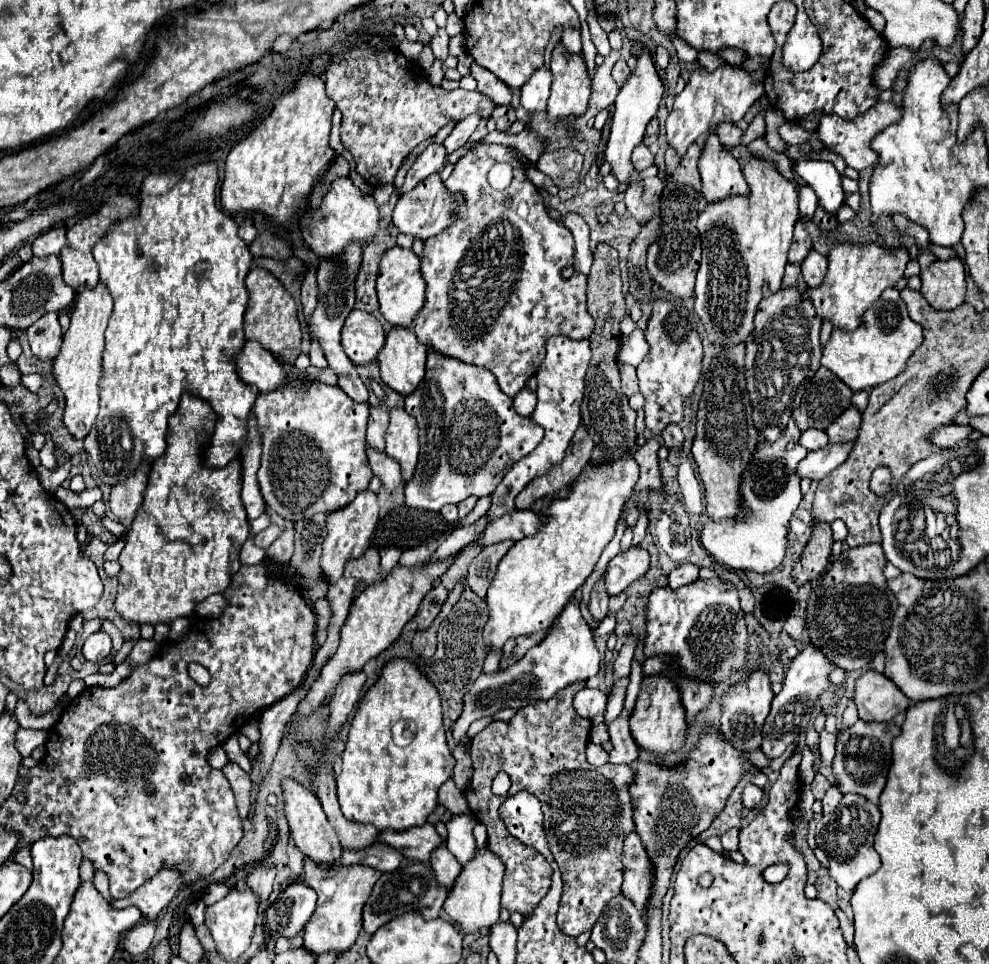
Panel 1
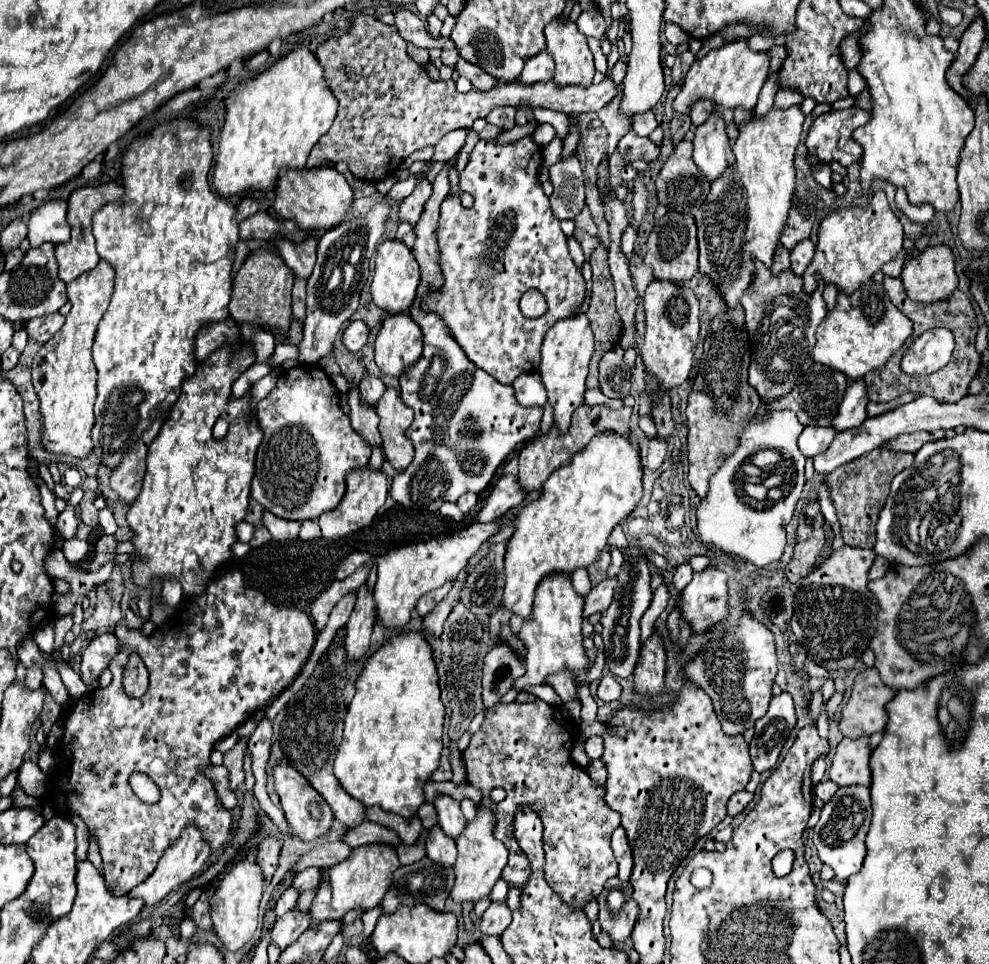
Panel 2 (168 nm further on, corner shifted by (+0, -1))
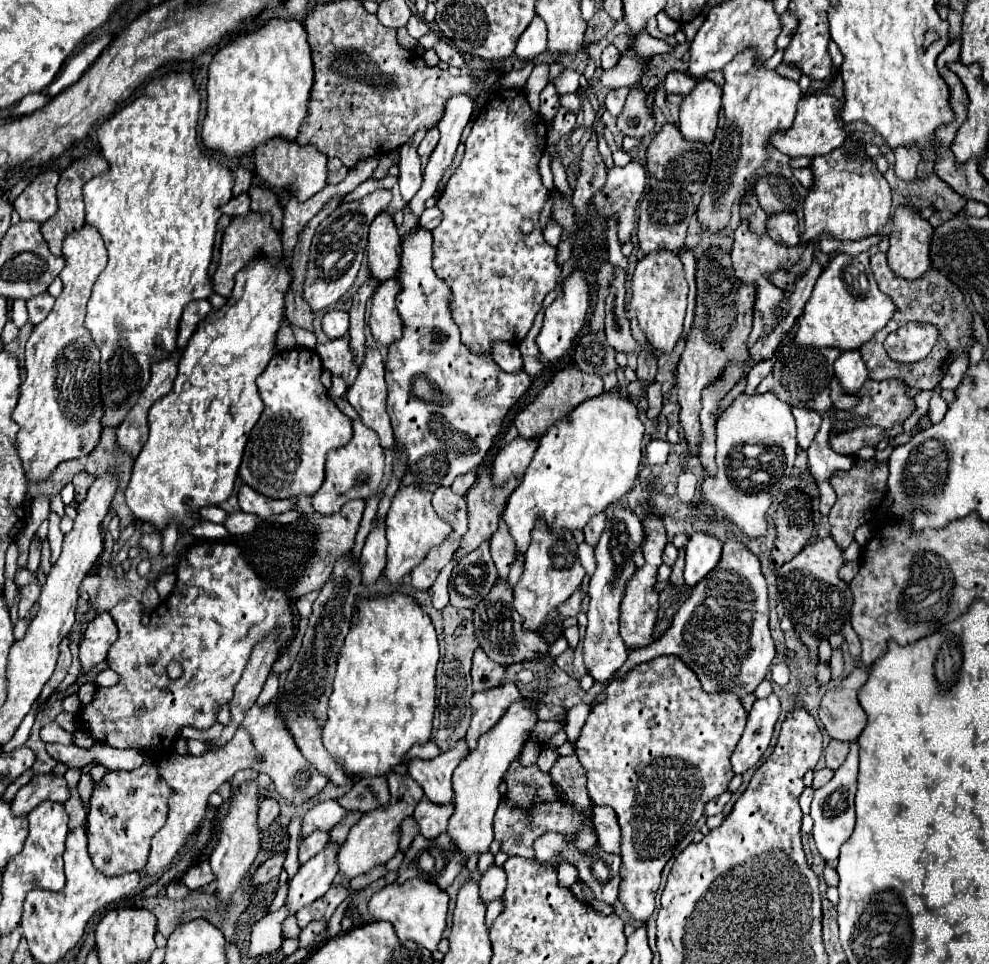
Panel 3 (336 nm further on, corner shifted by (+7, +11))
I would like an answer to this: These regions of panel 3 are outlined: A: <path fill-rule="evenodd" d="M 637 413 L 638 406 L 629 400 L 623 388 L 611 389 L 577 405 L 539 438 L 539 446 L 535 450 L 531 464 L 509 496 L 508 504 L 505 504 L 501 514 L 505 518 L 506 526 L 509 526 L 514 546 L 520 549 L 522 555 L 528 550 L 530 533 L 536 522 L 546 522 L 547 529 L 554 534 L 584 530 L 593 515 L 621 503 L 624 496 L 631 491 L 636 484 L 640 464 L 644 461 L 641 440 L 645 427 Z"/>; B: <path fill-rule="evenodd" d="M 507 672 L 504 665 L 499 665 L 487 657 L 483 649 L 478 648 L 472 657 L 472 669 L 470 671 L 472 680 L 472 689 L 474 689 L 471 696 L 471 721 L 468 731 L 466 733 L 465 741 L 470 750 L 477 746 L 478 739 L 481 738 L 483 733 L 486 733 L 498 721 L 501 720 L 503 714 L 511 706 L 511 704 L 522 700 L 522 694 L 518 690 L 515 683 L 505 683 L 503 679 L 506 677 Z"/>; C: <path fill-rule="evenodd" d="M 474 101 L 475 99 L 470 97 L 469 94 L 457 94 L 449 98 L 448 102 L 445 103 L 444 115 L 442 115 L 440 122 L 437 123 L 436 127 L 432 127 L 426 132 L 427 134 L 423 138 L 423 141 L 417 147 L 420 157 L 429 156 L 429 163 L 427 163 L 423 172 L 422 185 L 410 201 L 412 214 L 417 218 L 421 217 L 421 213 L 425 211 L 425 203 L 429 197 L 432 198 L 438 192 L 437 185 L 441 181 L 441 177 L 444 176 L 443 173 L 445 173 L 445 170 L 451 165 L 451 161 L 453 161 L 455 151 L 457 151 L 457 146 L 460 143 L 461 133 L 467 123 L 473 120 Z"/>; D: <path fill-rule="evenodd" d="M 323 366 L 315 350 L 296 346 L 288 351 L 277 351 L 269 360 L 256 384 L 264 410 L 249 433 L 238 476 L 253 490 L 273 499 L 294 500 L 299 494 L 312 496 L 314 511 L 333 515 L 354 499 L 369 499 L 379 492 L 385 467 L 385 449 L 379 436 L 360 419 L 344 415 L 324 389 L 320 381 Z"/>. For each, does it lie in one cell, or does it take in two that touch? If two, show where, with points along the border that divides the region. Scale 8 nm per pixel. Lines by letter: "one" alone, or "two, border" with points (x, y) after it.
A: one
B: two, border (504, 682), (485, 690), (474, 692)
C: two, border (436, 125), (439, 137), (429, 156)
D: two, border (352, 420), (352, 434), (348, 442), (326, 454), (323, 482), (312, 496)

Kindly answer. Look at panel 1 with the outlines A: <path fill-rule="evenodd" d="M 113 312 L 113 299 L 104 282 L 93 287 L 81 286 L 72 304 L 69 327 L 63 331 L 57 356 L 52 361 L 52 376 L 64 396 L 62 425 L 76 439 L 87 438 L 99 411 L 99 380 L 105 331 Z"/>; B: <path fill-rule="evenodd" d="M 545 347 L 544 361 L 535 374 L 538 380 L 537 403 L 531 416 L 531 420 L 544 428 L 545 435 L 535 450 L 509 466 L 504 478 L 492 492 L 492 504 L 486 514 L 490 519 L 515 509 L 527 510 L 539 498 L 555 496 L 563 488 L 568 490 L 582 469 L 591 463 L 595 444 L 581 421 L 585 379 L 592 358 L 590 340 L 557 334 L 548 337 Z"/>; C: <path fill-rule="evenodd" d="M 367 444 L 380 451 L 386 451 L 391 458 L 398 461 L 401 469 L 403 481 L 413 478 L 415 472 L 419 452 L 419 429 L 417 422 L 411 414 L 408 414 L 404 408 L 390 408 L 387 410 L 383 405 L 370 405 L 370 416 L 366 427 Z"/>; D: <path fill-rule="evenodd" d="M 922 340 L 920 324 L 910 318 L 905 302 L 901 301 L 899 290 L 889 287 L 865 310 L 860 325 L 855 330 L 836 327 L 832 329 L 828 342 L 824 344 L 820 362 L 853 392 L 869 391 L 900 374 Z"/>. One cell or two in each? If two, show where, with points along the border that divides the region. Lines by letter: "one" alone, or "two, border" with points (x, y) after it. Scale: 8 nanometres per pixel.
A: one
B: two, border (582, 422), (573, 433), (561, 460), (544, 473), (534, 477), (515, 496), (515, 508)
C: two, border (389, 410), (388, 423), (383, 436), (385, 450)
D: one

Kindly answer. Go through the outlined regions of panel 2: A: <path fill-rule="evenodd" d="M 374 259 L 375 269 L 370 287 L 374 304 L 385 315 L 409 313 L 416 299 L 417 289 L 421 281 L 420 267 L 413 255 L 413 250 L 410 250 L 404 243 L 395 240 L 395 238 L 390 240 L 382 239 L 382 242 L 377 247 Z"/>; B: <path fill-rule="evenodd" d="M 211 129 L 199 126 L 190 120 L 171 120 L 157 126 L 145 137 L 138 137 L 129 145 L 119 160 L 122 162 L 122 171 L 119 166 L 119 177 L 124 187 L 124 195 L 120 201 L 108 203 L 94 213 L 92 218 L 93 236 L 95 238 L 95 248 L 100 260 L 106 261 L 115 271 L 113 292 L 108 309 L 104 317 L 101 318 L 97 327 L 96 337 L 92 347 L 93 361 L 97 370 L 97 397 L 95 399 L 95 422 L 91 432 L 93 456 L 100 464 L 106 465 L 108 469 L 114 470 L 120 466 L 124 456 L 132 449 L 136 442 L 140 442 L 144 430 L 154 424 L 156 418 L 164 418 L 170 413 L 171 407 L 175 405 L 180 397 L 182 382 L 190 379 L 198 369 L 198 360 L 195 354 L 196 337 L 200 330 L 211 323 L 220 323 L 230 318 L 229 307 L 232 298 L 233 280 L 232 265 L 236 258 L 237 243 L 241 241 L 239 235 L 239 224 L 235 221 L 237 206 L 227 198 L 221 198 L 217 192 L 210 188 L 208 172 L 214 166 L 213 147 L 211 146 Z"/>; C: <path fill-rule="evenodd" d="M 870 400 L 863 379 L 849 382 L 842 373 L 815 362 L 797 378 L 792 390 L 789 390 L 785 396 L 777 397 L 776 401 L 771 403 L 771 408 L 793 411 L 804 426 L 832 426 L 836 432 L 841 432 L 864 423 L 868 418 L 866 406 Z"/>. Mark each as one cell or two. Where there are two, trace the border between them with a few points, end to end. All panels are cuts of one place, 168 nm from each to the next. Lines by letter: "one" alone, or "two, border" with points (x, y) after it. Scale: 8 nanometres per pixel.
A: one
B: one
C: two, border (849, 382), (837, 412), (831, 421), (831, 425)

